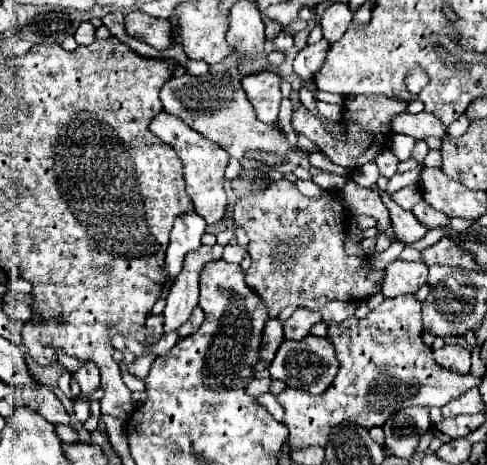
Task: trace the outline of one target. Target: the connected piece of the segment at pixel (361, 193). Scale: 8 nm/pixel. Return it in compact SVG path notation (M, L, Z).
M349 180L349 182L343 186L341 196L343 196L347 208L349 208L353 214L373 216L373 218L377 220L377 230L381 230L381 232L387 234L391 240L395 240L395 238L393 238L393 224L389 222L389 210L387 210L385 204L381 202L379 192L369 190L369 188L363 188L363 186L355 184L353 180Z

